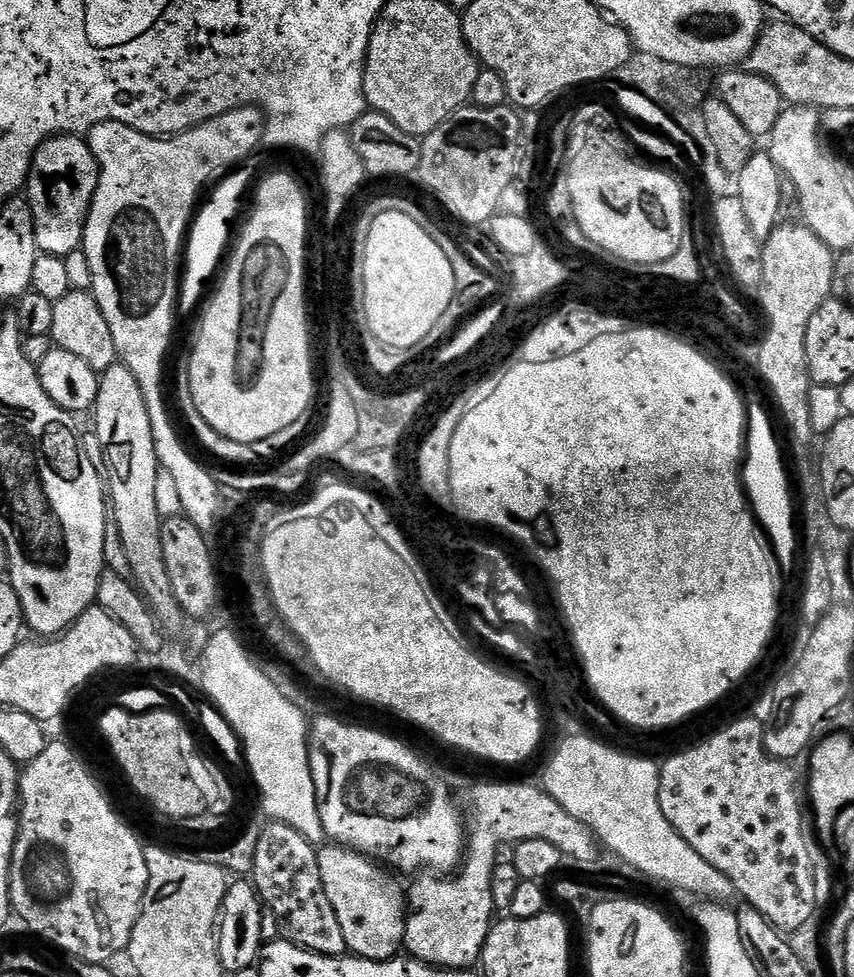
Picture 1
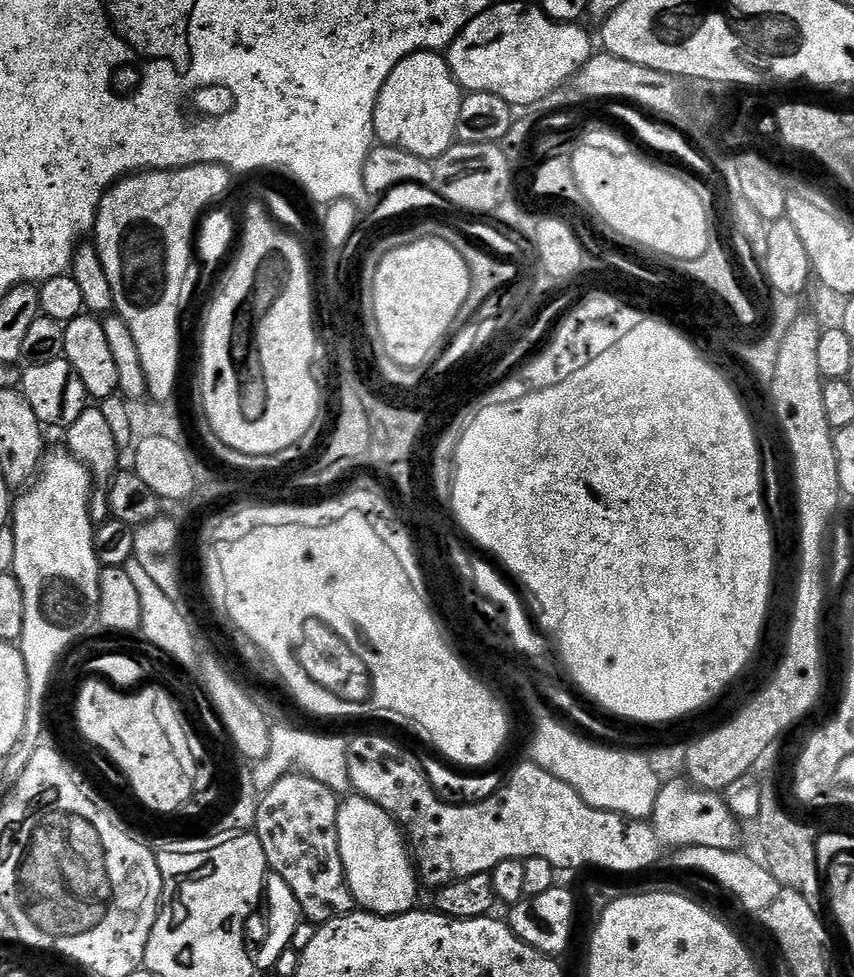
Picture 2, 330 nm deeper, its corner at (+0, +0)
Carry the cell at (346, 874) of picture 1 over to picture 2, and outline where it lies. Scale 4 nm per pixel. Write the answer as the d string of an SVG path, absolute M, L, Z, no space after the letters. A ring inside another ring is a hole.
M349 795L338 814L338 846L352 899L363 911L376 916L401 916L416 904L418 873L399 824L365 796Z

